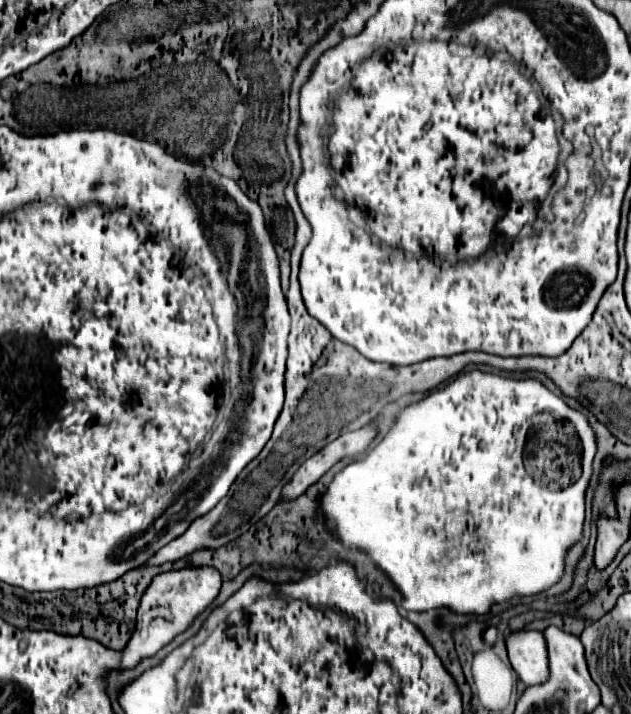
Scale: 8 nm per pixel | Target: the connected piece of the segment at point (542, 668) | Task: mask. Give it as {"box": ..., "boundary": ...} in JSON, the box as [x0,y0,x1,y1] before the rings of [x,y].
{"box":[507,630,549,686],"boundary":[[[521,630],[507,636],[507,652],[513,670],[527,686],[545,684],[549,676],[547,642],[543,632]]]}

